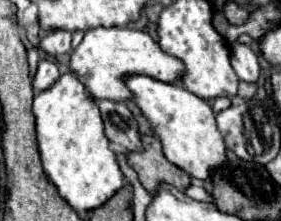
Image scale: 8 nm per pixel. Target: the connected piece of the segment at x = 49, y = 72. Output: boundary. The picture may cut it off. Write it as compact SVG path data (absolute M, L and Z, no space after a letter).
M41 59L39 65L37 65L37 71L35 71L35 77L33 77L33 87L37 91L43 91L47 87L51 87L57 79L59 79L59 69L55 65L55 61L51 59Z

